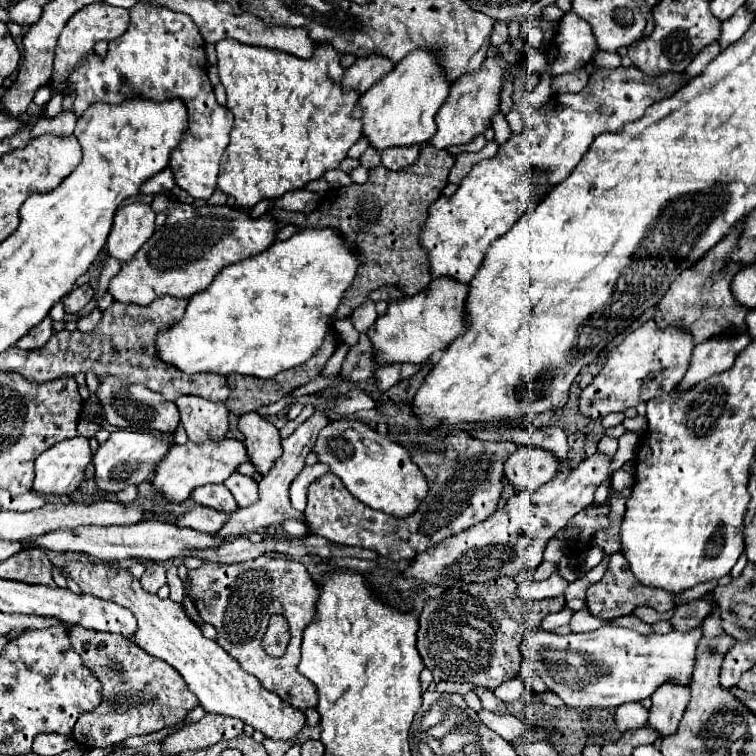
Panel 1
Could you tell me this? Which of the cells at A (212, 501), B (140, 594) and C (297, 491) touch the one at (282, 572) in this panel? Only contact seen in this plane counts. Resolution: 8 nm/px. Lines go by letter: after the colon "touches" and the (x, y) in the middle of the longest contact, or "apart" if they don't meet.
A: apart
B: touches (256, 677)
C: apart

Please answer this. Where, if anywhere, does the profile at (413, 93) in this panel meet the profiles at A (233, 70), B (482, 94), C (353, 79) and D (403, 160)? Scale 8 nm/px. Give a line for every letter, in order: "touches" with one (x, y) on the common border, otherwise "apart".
A: touches (358, 117)
B: touches (437, 112)
C: touches (380, 79)
D: touches (398, 145)

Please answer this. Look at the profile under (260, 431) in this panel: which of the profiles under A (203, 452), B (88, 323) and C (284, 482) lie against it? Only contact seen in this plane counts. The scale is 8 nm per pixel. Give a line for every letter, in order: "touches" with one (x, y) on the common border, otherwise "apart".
A: touches (246, 451)
B: apart
C: touches (276, 459)

